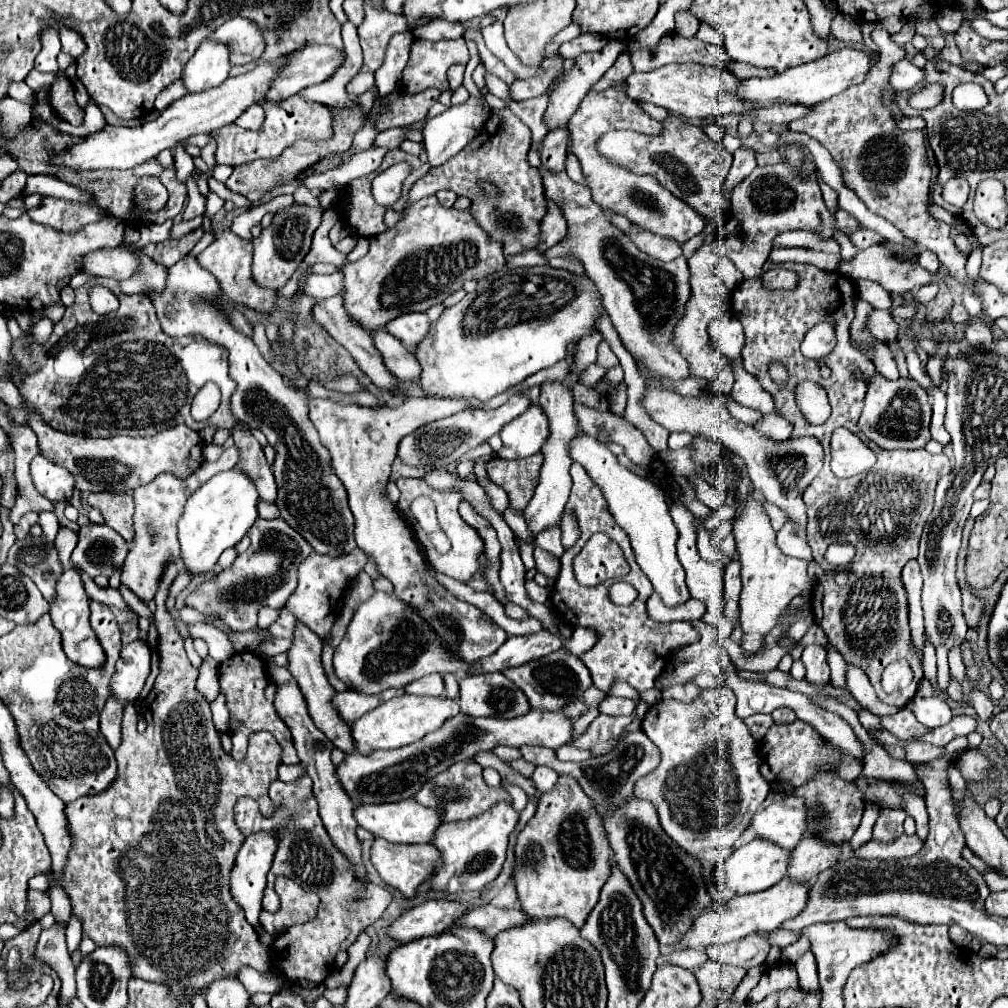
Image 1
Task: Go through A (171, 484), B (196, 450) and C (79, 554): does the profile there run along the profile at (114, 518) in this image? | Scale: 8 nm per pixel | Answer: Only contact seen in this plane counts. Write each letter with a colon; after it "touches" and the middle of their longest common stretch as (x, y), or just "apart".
A: touches (133, 520)
B: touches (112, 492)
C: touches (117, 532)

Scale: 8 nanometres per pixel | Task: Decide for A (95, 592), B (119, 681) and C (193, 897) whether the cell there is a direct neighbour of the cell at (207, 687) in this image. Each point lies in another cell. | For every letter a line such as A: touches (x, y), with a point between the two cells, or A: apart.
A: apart
B: apart
C: touches (199, 691)

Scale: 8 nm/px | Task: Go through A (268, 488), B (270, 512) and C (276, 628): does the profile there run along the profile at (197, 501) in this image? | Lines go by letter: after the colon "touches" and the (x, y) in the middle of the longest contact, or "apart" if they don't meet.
A: touches (251, 480)
B: touches (257, 508)
C: apart

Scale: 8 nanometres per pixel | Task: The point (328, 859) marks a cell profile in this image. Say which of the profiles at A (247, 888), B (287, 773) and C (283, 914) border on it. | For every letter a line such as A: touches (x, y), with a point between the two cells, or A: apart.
A: touches (271, 862)
B: touches (290, 781)
C: touches (309, 891)

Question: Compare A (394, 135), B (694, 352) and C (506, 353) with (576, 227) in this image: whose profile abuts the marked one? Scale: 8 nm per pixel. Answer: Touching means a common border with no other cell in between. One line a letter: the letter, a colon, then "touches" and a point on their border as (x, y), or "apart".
A: apart
B: touches (675, 331)
C: touches (597, 289)

